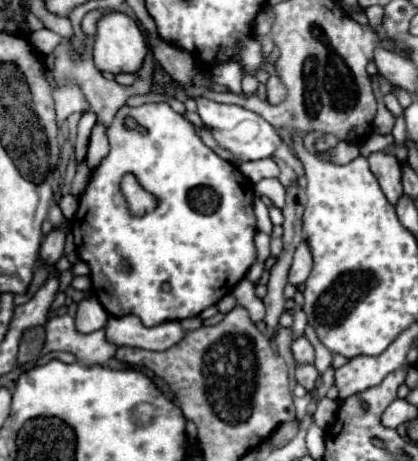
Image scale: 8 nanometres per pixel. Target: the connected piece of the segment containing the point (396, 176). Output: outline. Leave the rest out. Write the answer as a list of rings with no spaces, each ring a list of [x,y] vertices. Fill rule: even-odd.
[[[374,152],[368,156],[368,164],[372,174],[378,178],[378,184],[384,192],[384,196],[396,204],[396,200],[402,196],[402,184],[400,184],[400,162],[386,154],[386,152]]]

